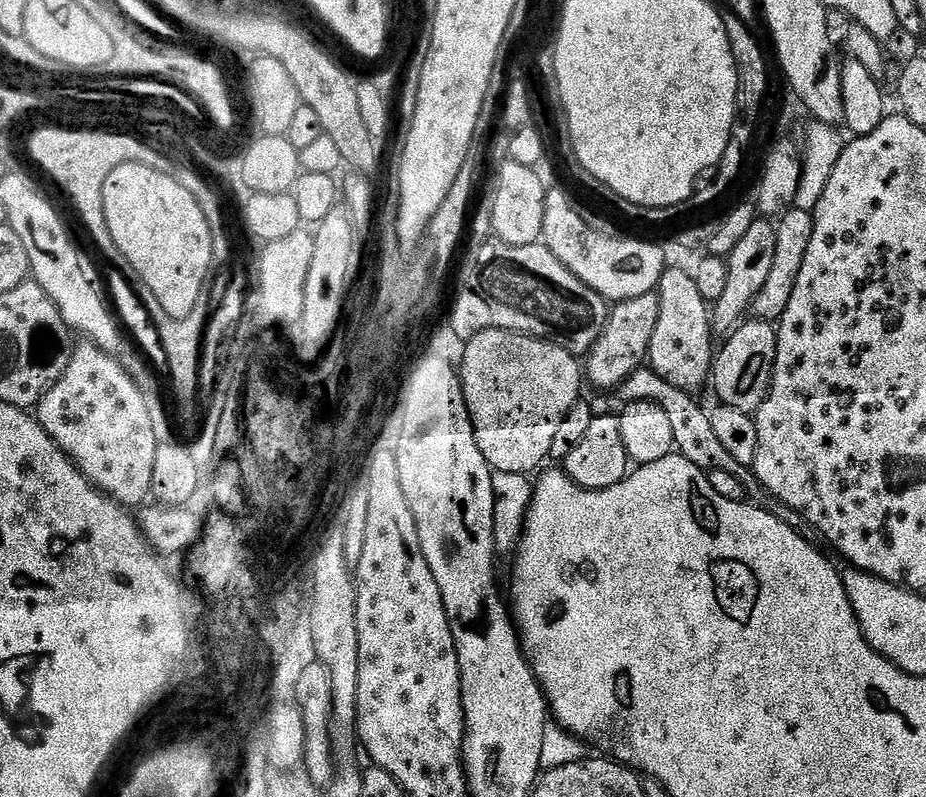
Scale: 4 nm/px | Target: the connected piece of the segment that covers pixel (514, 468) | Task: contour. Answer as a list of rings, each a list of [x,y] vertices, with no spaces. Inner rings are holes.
[[[497,328],[479,332],[463,348],[464,357],[458,360],[458,375],[478,450],[482,450],[486,462],[495,471],[532,474],[544,459],[547,461],[551,457],[554,437],[558,434],[558,426],[562,426],[562,418],[566,418],[566,414],[570,414],[570,406],[581,399],[581,361],[573,353],[548,340]]]

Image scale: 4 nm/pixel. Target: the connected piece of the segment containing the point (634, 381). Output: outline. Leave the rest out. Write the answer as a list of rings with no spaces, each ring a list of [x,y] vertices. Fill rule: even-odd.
[[[642,366],[639,370],[632,372],[627,379],[621,381],[618,391],[620,391],[623,403],[650,401],[665,410],[670,417],[677,453],[696,467],[697,471],[709,472],[714,469],[729,471],[746,486],[751,497],[756,498],[756,495],[761,495],[760,480],[751,472],[751,469],[736,462],[727,449],[723,448],[715,436],[714,429],[711,428],[708,412],[695,401],[696,398],[691,393],[678,390],[677,387],[670,385],[665,379],[659,378],[655,371],[646,366]]]

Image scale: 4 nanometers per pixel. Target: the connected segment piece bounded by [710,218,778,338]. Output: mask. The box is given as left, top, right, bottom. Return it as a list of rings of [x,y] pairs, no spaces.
[[[757,218],[750,230],[746,230],[746,235],[739,240],[738,246],[734,246],[732,253],[727,256],[726,294],[715,300],[710,308],[712,331],[717,337],[724,338],[735,332],[749,315],[758,290],[762,290],[762,285],[766,283],[770,269],[774,266],[774,249],[777,246],[776,224],[768,218]]]

